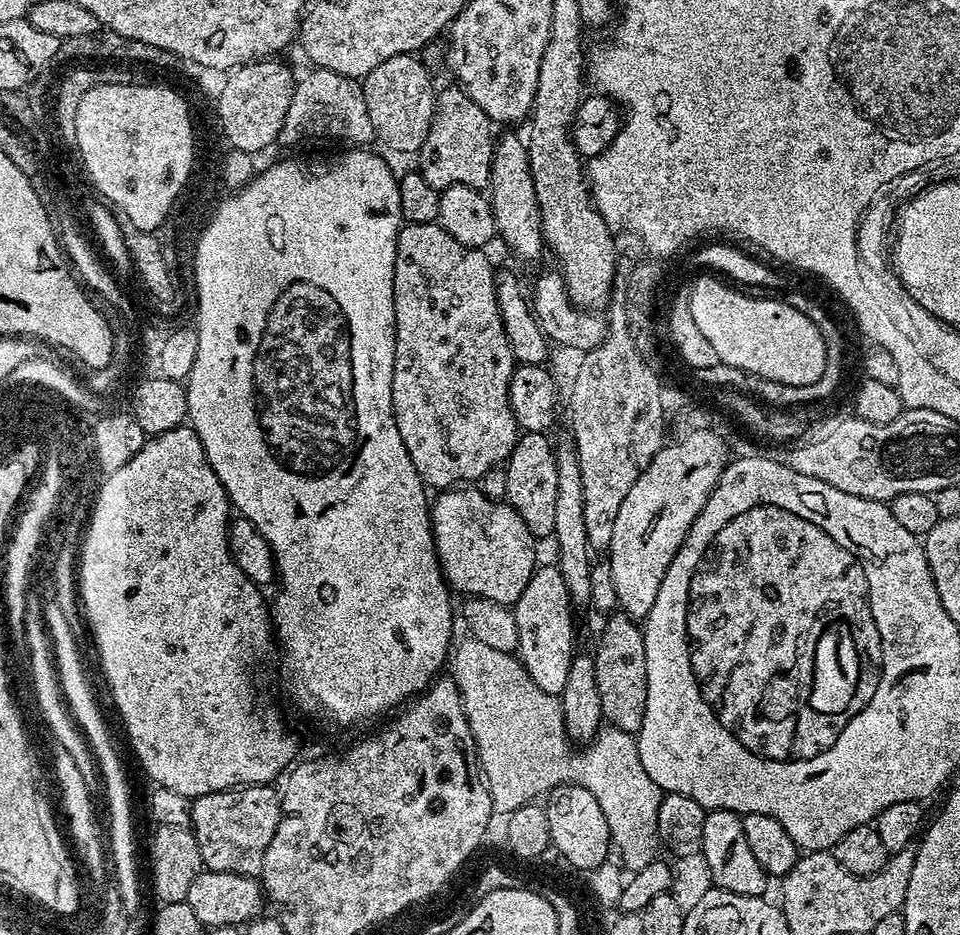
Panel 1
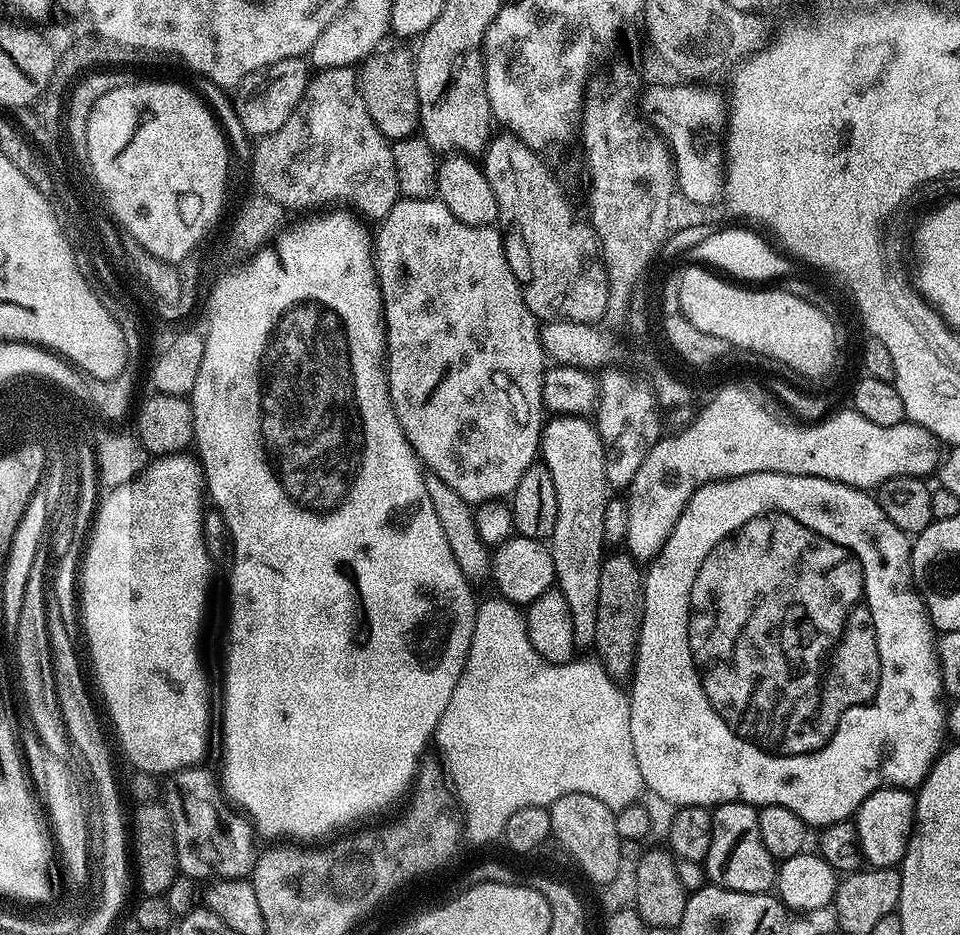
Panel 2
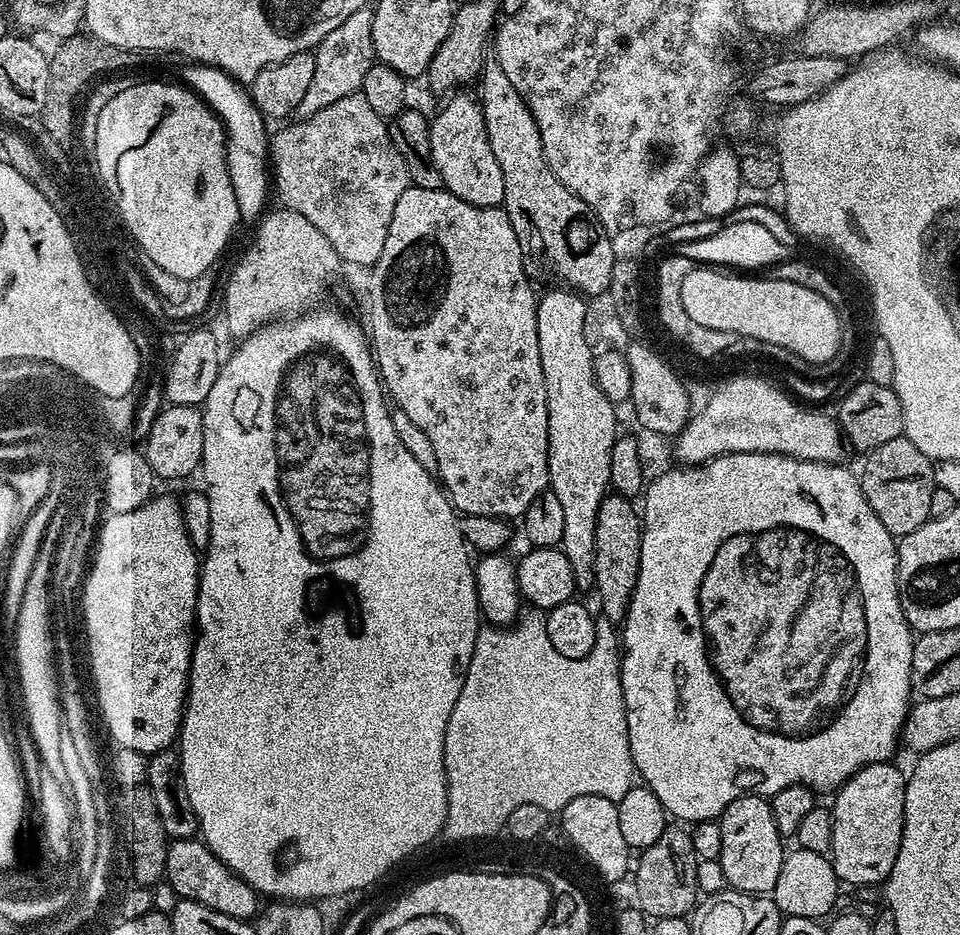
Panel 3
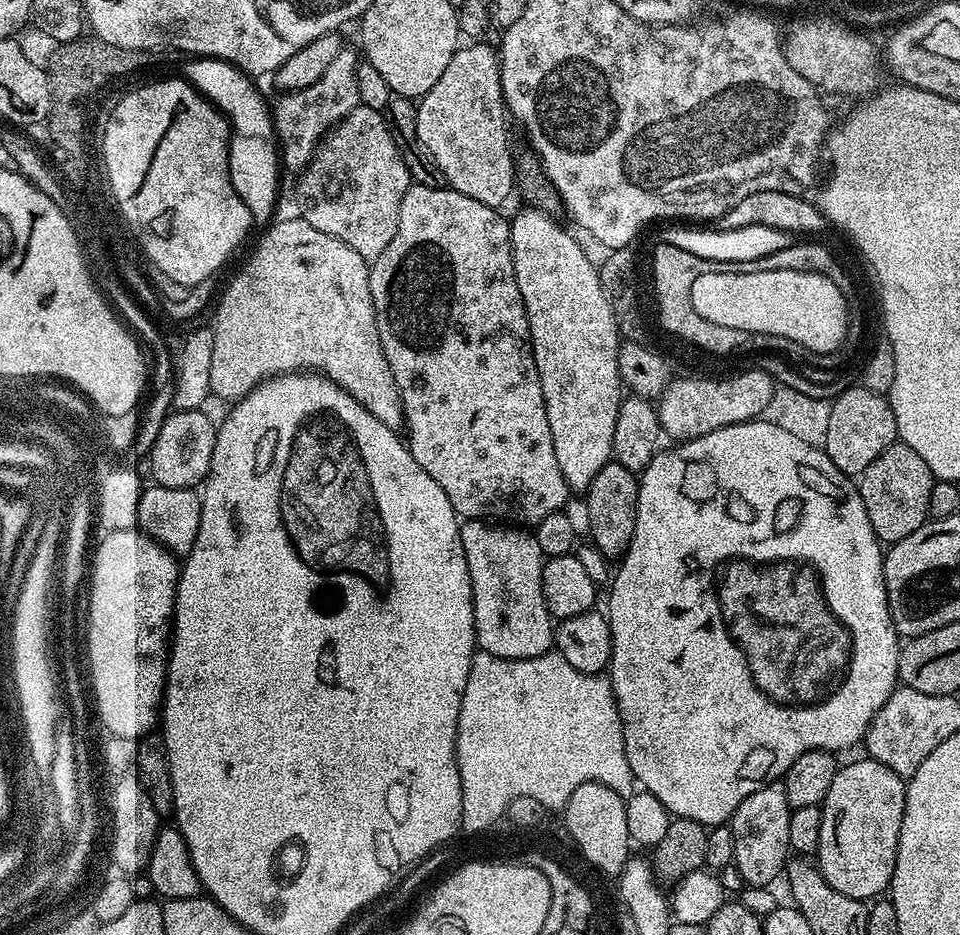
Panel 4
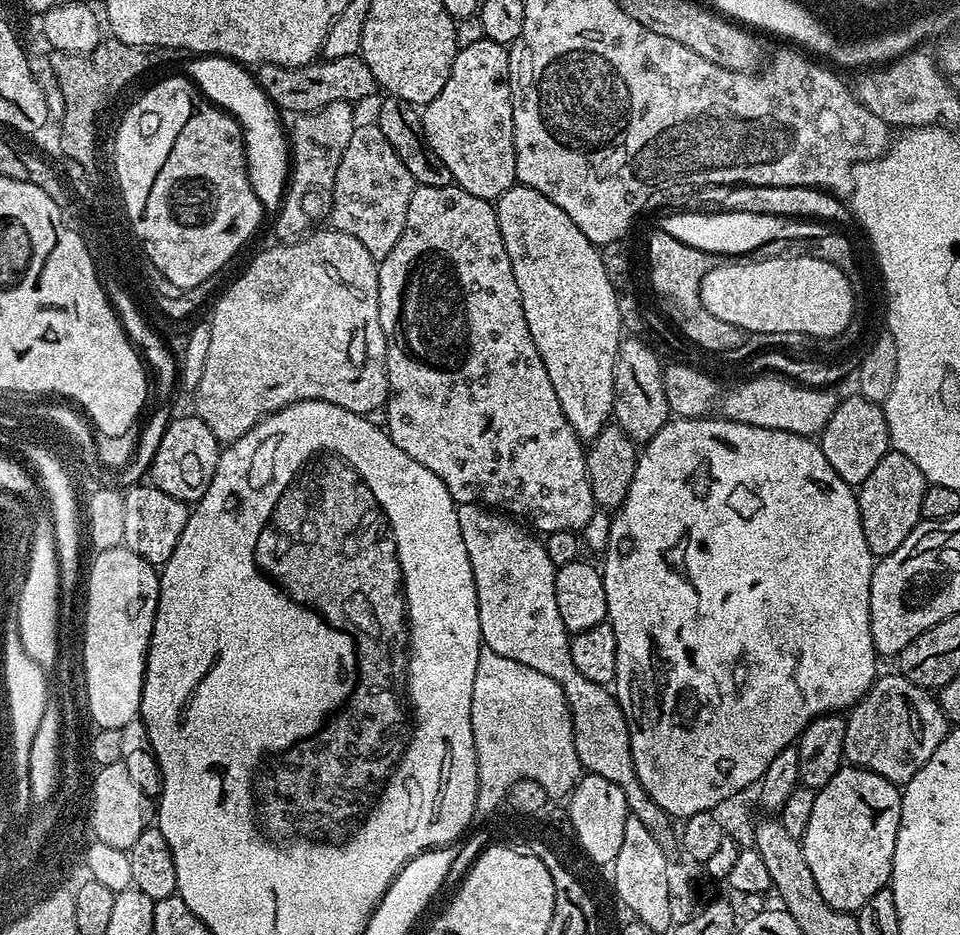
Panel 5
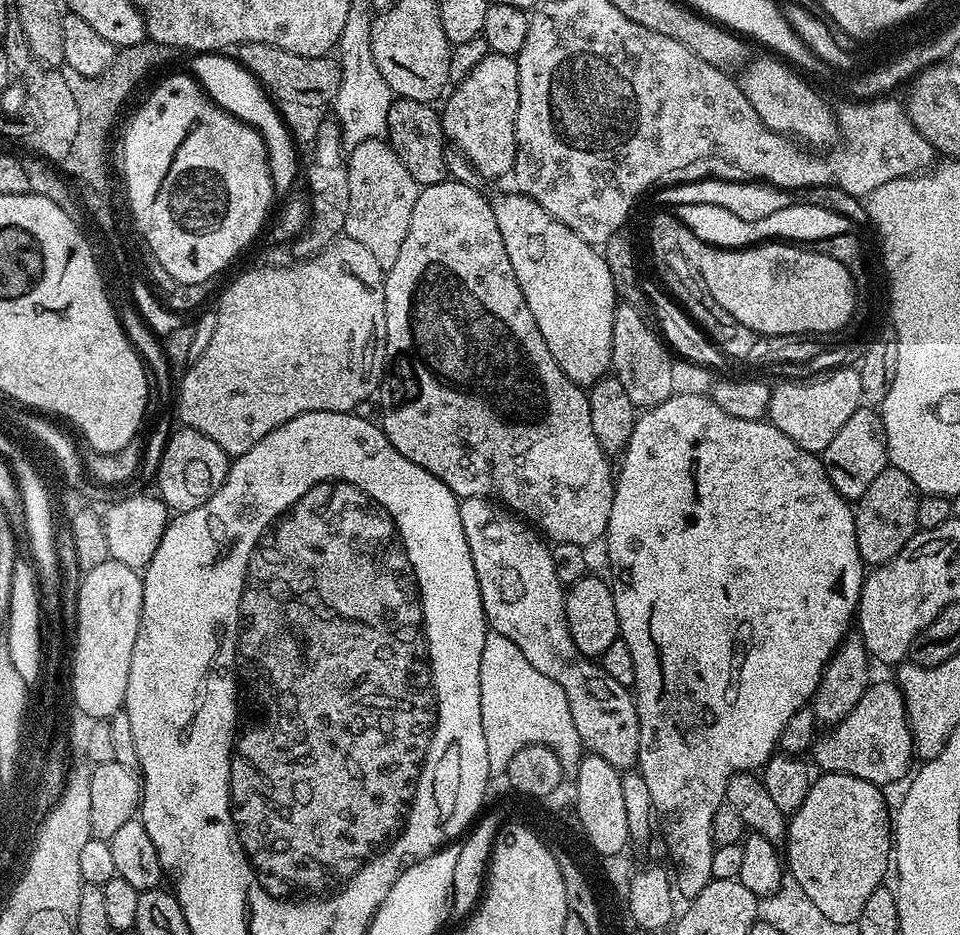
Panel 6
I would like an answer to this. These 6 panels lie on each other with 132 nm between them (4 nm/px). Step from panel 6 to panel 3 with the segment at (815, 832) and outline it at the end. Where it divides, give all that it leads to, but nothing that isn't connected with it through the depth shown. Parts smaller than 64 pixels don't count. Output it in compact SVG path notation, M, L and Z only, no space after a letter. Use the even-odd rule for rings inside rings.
M895 763L868 764L858 770L835 793L836 801L830 804L832 814L832 850L830 859L837 878L848 884L877 884L887 881L890 870L894 866L894 858L898 858L898 846L902 842L902 826L904 825L904 807L906 806L905 773L895 768Z

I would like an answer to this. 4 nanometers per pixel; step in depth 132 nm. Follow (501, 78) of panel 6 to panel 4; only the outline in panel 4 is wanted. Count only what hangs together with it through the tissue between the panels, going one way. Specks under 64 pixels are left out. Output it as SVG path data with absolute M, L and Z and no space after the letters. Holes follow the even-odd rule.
M468 42L457 48L454 58L450 58L450 66L446 66L446 71L442 73L442 78L430 86L428 93L419 97L416 104L418 138L428 149L438 170L442 170L447 187L453 188L458 194L466 194L466 198L474 198L474 202L482 202L500 210L505 207L503 204L507 202L508 195L517 187L516 161L514 151L508 145L509 121L506 119L498 52L493 45L491 48L484 43L488 42Z

